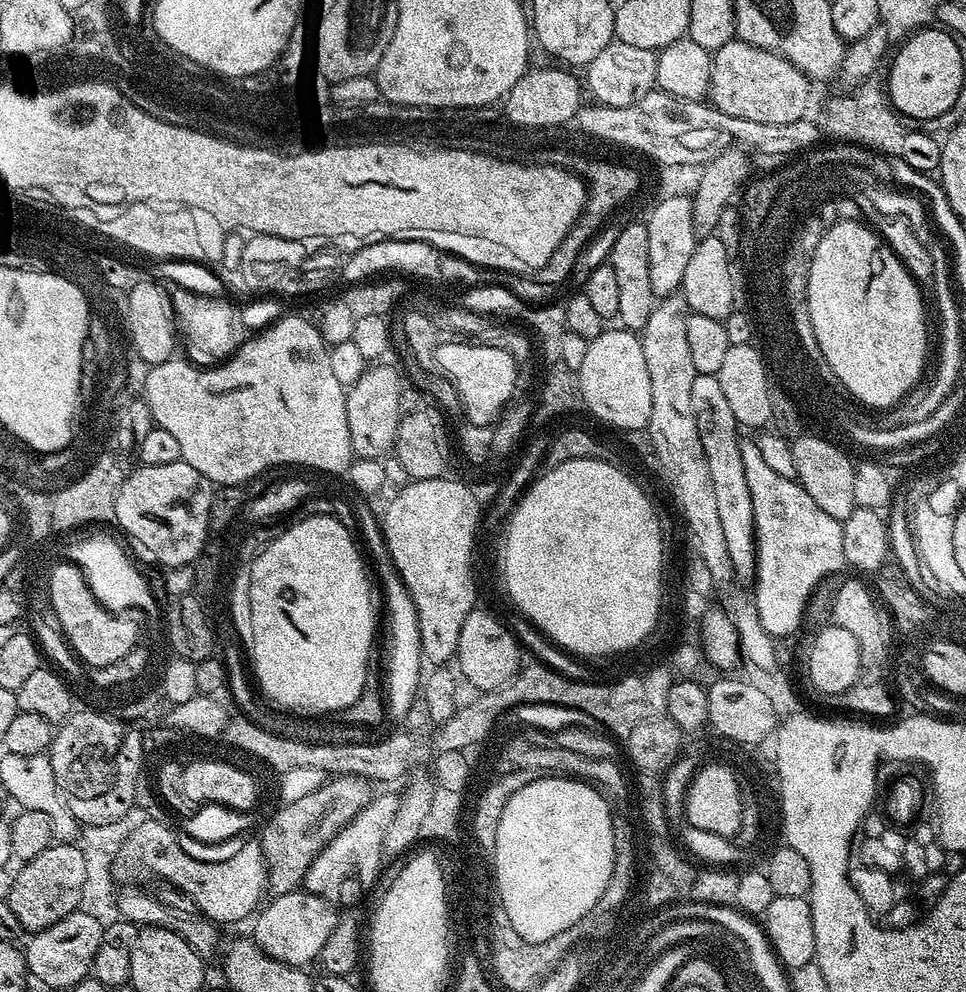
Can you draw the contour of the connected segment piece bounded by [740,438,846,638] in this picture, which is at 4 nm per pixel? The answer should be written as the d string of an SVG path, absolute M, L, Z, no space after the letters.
M741 439L740 449L742 450L742 466L746 470L746 486L750 486L750 498L754 504L754 526L756 527L756 575L754 577L754 588L756 584L756 601L754 607L758 618L762 622L764 629L774 638L780 636L788 636L800 623L804 620L804 607L808 604L808 599L812 596L812 591L816 588L816 583L819 580L827 578L831 572L836 572L840 567L845 567L846 561L844 558L844 547L842 546L842 530L843 523L834 518L830 518L830 514L826 514L826 510L821 510L814 502L814 498L810 498L810 494L806 494L806 490L802 487L799 480L795 478L782 478L782 474L777 474L776 471L764 461L762 454L758 451L755 439Z

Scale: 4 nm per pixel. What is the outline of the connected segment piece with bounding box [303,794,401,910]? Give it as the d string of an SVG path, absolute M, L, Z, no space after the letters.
M373 795L368 805L320 851L318 858L314 858L310 870L304 875L303 887L344 910L358 903L364 892L371 890L380 872L380 860L385 859L384 839L390 830L390 822L394 822L394 814L398 814L400 801L399 795Z

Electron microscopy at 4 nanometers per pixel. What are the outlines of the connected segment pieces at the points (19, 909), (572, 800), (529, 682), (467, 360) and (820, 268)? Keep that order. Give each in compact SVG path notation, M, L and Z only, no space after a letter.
M53 842L42 854L20 864L18 878L14 878L14 886L10 886L6 903L14 910L18 922L22 922L25 933L40 932L79 909L85 882L86 858L79 843Z
M549 774L541 777L540 780L527 781L522 783L520 789L504 800L504 809L502 810L502 822L498 822L498 883L501 884L503 897L502 906L505 907L506 915L510 918L510 923L514 926L523 943L528 946L537 946L540 943L554 941L560 937L563 931L568 931L572 927L579 925L582 918L578 910L584 909L586 902L602 898L607 884L611 880L612 872L616 864L615 842L618 839L618 832L612 825L611 810L608 803L603 798L599 789L583 779L571 779L565 775Z
M532 662L529 668L528 665L521 667L519 672L502 682L502 694L499 694L502 708L505 709L502 715L505 717L508 712L523 704L570 707L589 715L596 724L604 720L616 732L626 732L641 716L653 720L667 713L666 694L670 694L670 685L664 672L654 672L643 680L627 680L626 684L610 688L604 682L592 683L588 680L572 680L541 662Z
M450 342L435 349L435 367L446 377L449 385L460 395L460 404L472 424L495 425L500 411L508 404L512 391L517 391L518 360L504 348L491 348L479 342Z
M840 218L831 225L821 237L820 241L814 245L812 250L811 264L808 268L808 279L806 283L807 301L806 307L809 310L810 322L813 324L813 332L817 338L817 344L821 348L821 354L841 382L841 386L849 397L857 396L864 404L869 404L872 408L888 410L899 405L905 399L904 396L916 384L916 379L920 376L920 371L924 368L924 355L928 352L928 324L924 321L924 300L920 297L921 285L913 279L911 273L905 268L903 261L896 255L895 251L888 246L883 239L876 237L864 224L859 224L856 220L846 220Z

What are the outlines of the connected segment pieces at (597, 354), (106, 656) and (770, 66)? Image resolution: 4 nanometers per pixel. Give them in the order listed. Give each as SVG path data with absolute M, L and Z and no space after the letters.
M616 326L613 332L604 330L600 336L588 342L586 358L582 361L584 396L587 404L612 423L627 425L628 434L636 434L639 430L647 429L650 418L650 373L646 371L646 354L642 354L640 337L635 331L625 330Z
M67 562L53 564L46 583L46 590L48 590L47 607L57 615L58 622L80 620L80 646L90 646L90 663L87 665L89 669L101 670L106 666L113 666L114 663L120 662L122 658L126 658L141 643L140 628L131 620L133 617L128 614L111 612L106 606L102 606L102 602L98 602L98 598L94 598L86 578L75 564Z
M734 38L712 52L708 96L713 108L717 108L722 114L762 123L782 124L802 120L804 112L814 96L811 87L813 88L813 85L810 83L808 75L802 70L798 70L798 66L791 64L785 56L780 56L777 52L767 52L758 46L746 43L745 40Z

